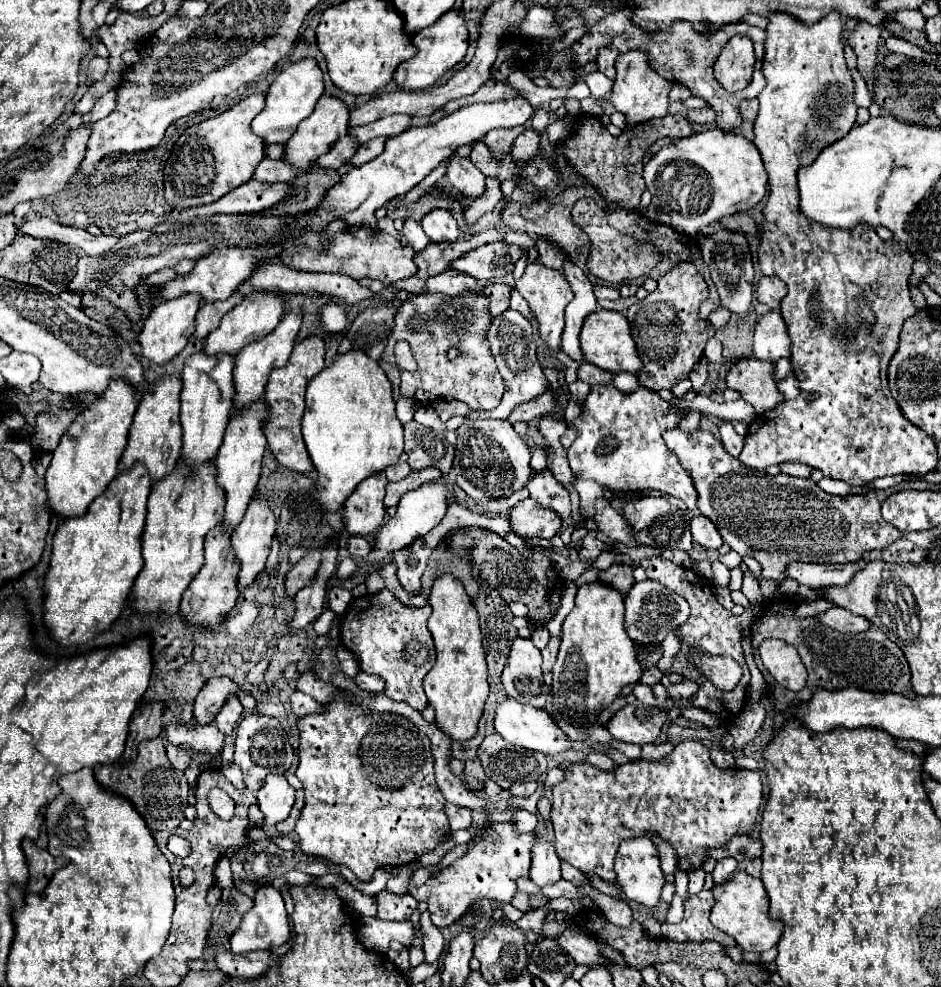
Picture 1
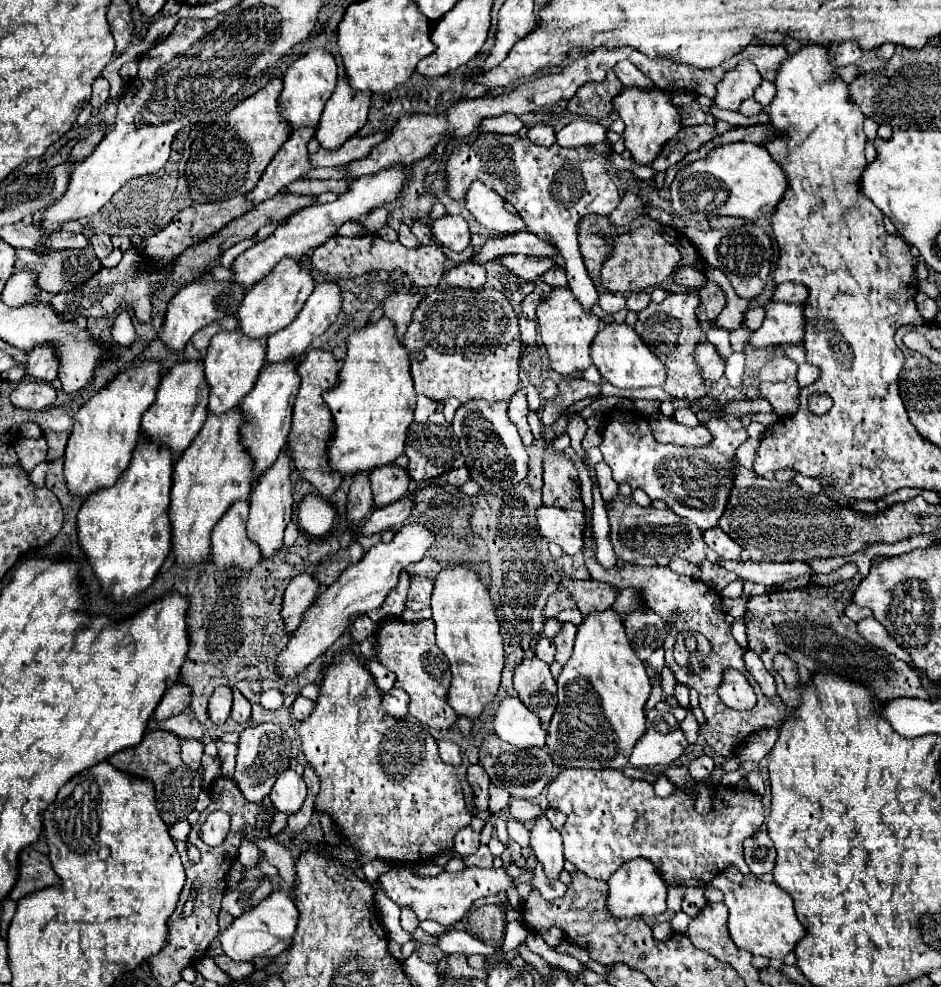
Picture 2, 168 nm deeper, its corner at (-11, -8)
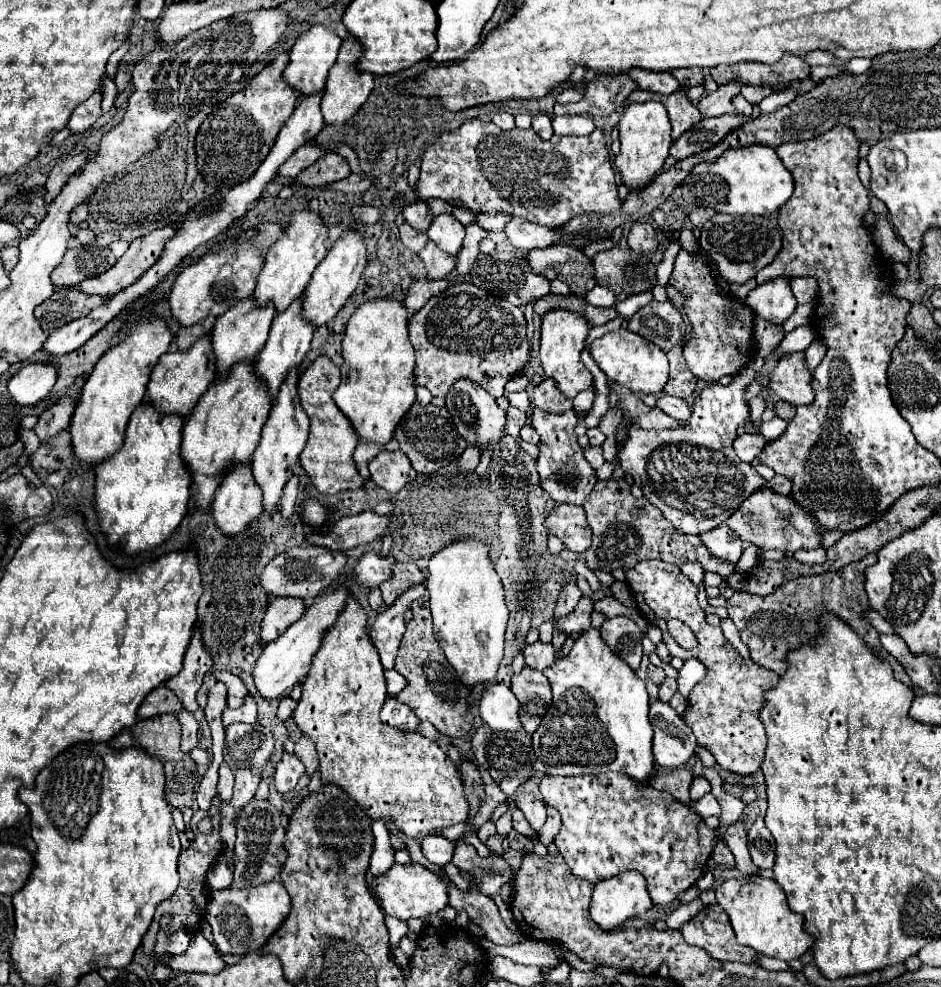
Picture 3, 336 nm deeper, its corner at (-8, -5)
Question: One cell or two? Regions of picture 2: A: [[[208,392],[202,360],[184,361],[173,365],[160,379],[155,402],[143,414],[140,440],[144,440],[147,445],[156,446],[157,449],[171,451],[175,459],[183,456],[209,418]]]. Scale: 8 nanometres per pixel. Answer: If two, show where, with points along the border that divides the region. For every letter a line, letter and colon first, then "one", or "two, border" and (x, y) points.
A: one

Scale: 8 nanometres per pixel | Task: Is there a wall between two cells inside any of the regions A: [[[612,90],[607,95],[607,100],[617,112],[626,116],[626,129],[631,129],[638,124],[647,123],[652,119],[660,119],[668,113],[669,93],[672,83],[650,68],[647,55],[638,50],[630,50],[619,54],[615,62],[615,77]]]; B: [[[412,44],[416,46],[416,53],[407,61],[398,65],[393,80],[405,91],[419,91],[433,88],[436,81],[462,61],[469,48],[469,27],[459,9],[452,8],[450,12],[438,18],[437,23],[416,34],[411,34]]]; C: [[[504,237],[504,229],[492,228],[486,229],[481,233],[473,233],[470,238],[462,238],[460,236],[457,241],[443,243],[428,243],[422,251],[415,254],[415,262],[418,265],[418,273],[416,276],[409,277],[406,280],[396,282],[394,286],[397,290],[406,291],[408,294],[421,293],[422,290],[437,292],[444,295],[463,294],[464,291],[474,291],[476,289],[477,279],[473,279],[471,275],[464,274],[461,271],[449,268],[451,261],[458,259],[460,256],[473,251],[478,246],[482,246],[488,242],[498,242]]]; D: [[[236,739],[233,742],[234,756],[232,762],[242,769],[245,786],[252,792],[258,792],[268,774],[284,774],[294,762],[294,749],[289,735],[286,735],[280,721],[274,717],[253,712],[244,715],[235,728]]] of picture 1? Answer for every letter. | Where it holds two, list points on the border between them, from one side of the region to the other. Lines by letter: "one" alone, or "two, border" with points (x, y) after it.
A: one
B: one
C: two, border (449, 268), (431, 275), (425, 282), (424, 286), (426, 288)
D: one

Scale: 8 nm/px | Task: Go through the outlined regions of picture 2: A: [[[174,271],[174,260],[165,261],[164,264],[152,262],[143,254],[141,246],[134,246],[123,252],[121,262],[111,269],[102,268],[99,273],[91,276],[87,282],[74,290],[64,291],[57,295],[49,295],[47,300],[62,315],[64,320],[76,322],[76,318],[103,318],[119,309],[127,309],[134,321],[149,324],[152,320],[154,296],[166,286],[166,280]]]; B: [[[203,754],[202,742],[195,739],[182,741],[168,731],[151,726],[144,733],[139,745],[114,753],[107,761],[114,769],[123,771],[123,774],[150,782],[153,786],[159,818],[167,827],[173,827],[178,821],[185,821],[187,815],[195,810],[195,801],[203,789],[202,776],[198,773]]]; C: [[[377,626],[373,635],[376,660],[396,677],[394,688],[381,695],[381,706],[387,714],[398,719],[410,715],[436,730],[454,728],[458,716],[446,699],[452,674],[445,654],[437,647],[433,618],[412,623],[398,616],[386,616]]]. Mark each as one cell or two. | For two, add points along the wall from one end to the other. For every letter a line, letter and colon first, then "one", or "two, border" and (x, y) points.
A: one
B: two, border (182, 741), (179, 744), (180, 758), (191, 769), (197, 770)
C: two, border (394, 688), (402, 689), (407, 694), (409, 699), (407, 712), (409, 714)

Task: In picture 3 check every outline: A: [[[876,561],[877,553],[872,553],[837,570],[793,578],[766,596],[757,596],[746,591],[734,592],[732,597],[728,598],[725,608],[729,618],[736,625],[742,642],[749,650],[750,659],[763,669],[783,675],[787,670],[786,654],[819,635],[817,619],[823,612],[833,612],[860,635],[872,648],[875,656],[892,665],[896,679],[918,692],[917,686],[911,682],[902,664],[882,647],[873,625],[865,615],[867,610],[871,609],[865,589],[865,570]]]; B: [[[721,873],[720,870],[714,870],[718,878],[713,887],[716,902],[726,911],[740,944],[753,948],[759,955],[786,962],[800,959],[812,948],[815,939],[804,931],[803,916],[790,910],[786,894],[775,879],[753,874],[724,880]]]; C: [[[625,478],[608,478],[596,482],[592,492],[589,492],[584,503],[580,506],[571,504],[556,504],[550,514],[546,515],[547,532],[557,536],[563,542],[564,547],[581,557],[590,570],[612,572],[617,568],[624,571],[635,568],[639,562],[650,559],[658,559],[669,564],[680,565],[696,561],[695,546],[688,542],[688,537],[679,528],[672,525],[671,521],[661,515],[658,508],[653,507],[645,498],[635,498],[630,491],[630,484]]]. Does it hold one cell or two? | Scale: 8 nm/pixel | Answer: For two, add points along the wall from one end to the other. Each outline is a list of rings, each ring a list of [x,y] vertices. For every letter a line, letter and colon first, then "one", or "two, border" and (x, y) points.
A: one
B: one
C: two, border (581, 505), (585, 512), (587, 524), (592, 532), (591, 543), (583, 553), (583, 556)

